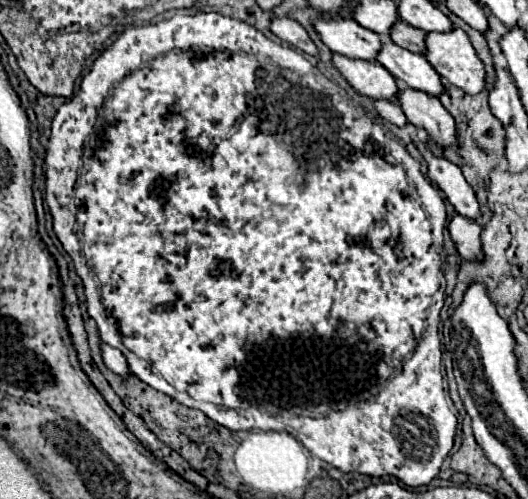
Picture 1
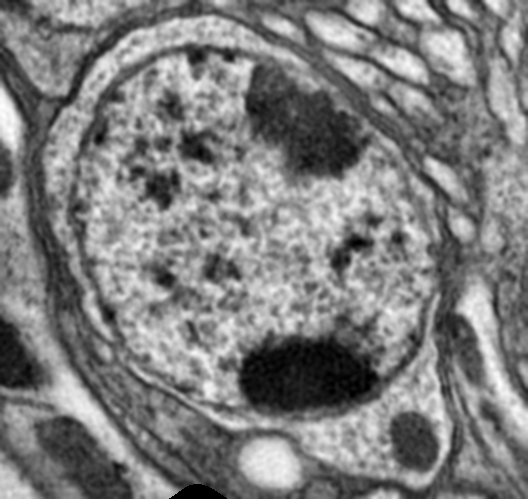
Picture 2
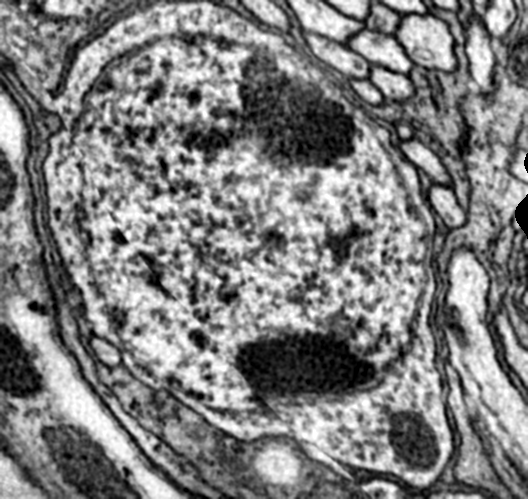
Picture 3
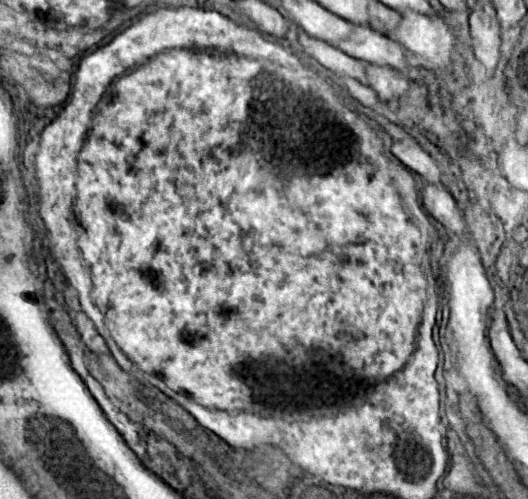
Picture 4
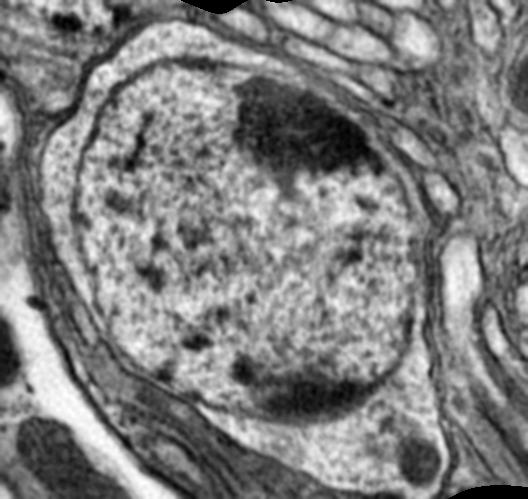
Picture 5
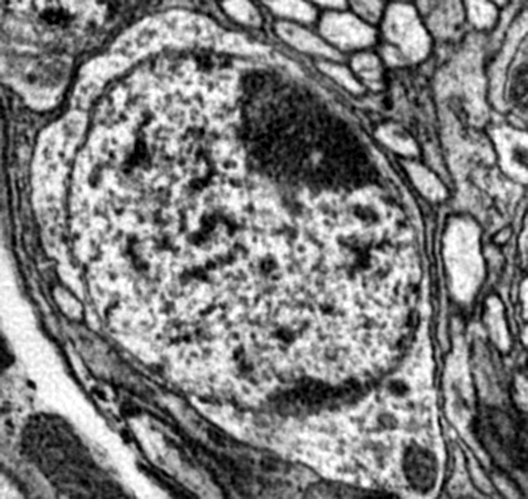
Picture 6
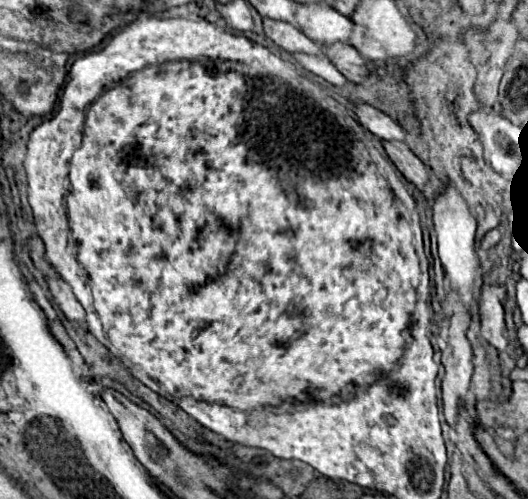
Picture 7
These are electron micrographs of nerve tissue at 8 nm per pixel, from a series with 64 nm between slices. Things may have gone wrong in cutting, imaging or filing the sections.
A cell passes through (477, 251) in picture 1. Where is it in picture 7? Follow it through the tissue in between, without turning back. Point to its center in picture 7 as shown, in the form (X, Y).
(408, 164)

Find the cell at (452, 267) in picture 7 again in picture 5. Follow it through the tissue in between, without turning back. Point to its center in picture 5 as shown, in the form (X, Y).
(463, 282)

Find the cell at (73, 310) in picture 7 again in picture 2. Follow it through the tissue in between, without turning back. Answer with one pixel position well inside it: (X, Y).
(106, 353)

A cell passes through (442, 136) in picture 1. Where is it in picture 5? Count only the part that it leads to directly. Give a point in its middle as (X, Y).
(384, 81)

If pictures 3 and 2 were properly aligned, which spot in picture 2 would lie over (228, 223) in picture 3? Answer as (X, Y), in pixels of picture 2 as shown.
(237, 235)

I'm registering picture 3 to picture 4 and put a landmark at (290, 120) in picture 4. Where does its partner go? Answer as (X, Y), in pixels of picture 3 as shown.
(287, 110)

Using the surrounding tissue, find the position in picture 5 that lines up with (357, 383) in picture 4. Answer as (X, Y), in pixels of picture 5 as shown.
(351, 386)

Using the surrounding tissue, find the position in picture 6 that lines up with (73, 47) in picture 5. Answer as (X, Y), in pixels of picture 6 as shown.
(62, 42)

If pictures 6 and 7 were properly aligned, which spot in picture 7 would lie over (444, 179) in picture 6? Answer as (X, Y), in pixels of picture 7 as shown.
(438, 173)

